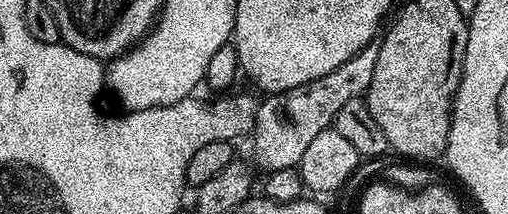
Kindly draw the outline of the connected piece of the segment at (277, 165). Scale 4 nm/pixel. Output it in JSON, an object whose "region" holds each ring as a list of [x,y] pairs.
{"region":[[[379,43],[367,44],[362,51],[354,54],[338,70],[330,70],[330,74],[322,74],[322,78],[314,78],[310,82],[302,82],[302,86],[294,86],[294,90],[274,92],[265,95],[258,104],[256,117],[256,160],[264,167],[265,173],[274,170],[296,168],[303,152],[310,142],[322,130],[333,127],[338,110],[346,106],[346,102],[363,97],[370,86],[370,78],[374,78],[374,65],[378,63]]]}

